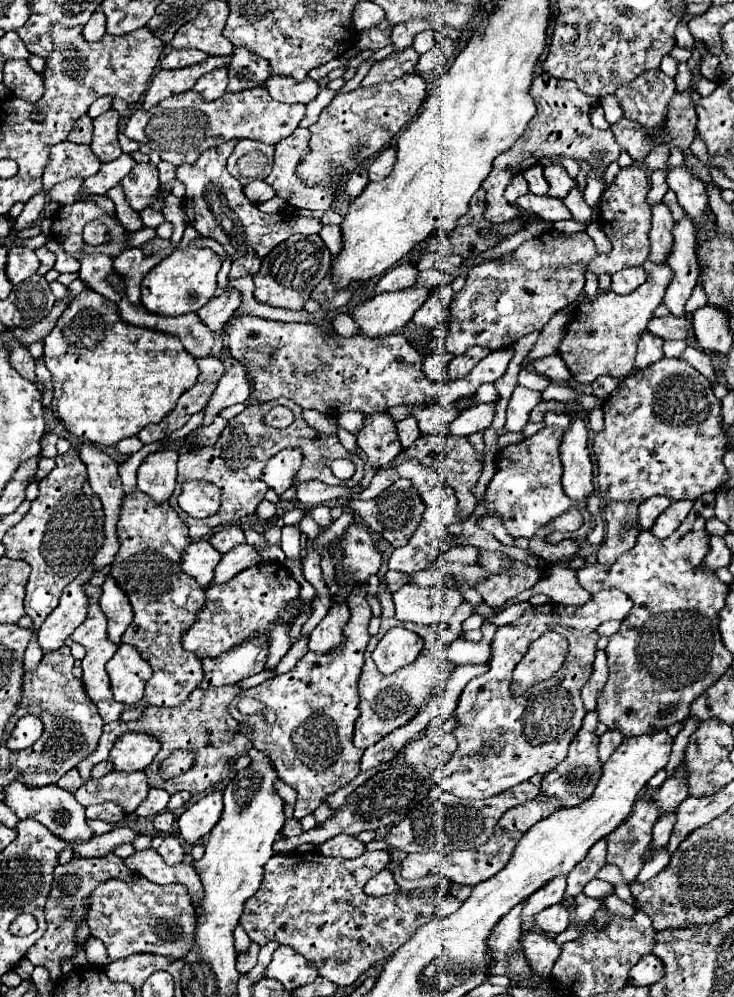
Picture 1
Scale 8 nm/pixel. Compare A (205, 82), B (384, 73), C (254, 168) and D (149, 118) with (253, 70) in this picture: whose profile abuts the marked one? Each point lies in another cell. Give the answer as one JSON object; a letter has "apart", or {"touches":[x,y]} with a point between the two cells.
{"A":{"touches":[227,78]},"B":"apart","C":"apart","D":{"touches":[244,88]}}

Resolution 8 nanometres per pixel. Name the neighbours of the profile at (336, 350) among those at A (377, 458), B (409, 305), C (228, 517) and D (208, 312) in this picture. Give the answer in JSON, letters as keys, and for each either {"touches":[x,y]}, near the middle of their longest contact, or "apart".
{"A":{"touches":[376,411]},"B":{"touches":[376,336]},"C":{"touches":[278,398]},"D":{"touches":[225,325]}}

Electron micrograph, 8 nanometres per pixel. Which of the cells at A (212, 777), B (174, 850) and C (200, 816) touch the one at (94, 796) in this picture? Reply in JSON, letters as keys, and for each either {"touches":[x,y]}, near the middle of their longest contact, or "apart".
{"A":{"touches":[146,779]},"B":"apart","C":"apart"}

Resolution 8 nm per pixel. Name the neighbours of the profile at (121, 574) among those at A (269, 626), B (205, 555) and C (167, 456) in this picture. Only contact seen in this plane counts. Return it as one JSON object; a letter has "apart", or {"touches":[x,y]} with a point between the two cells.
{"A":{"touches":[189,628]},"B":{"touches":[185,572]},"C":{"touches":[151,496]}}

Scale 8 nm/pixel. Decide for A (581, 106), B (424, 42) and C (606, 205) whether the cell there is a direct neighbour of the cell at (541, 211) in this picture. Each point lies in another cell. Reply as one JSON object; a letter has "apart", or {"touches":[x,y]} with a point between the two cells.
{"A":{"touches":[520,210]},"B":"apart","C":"apart"}

